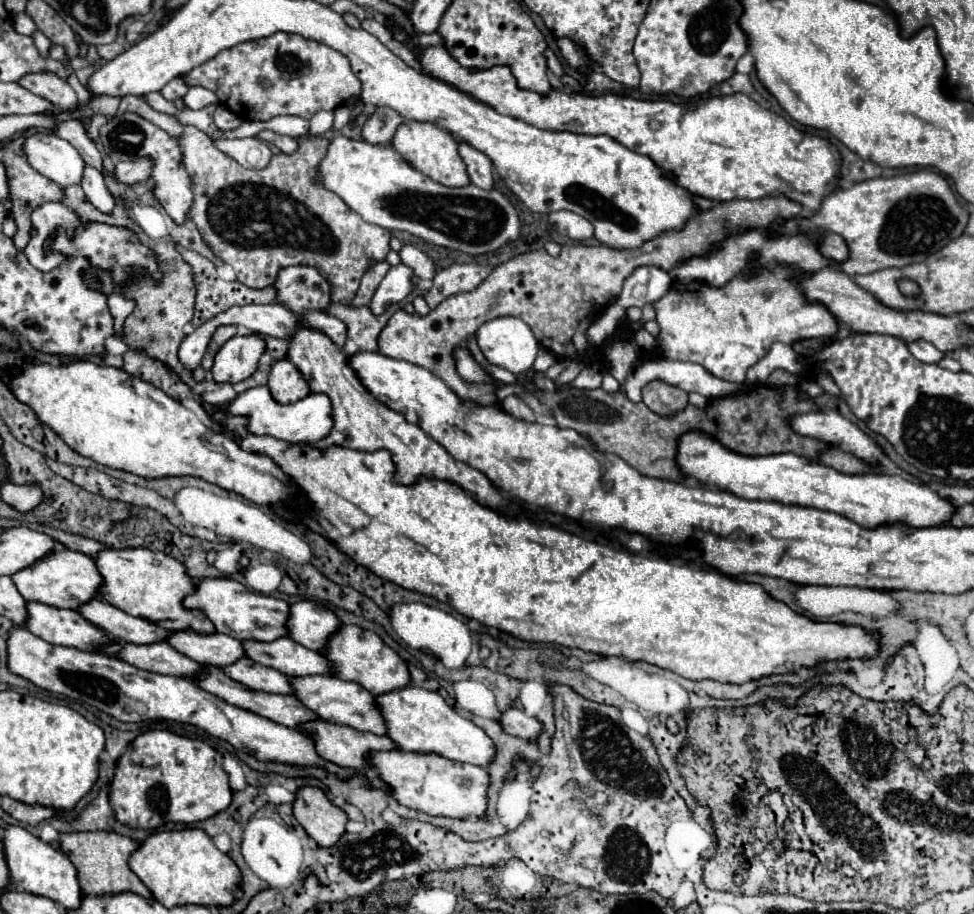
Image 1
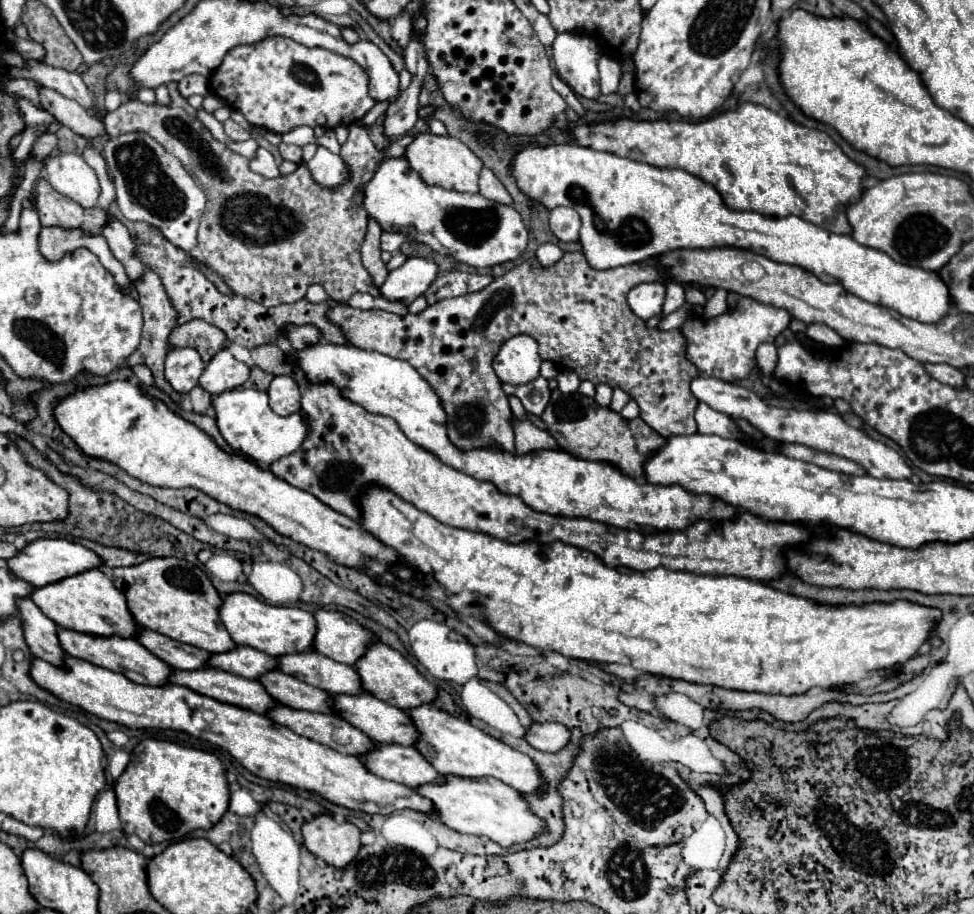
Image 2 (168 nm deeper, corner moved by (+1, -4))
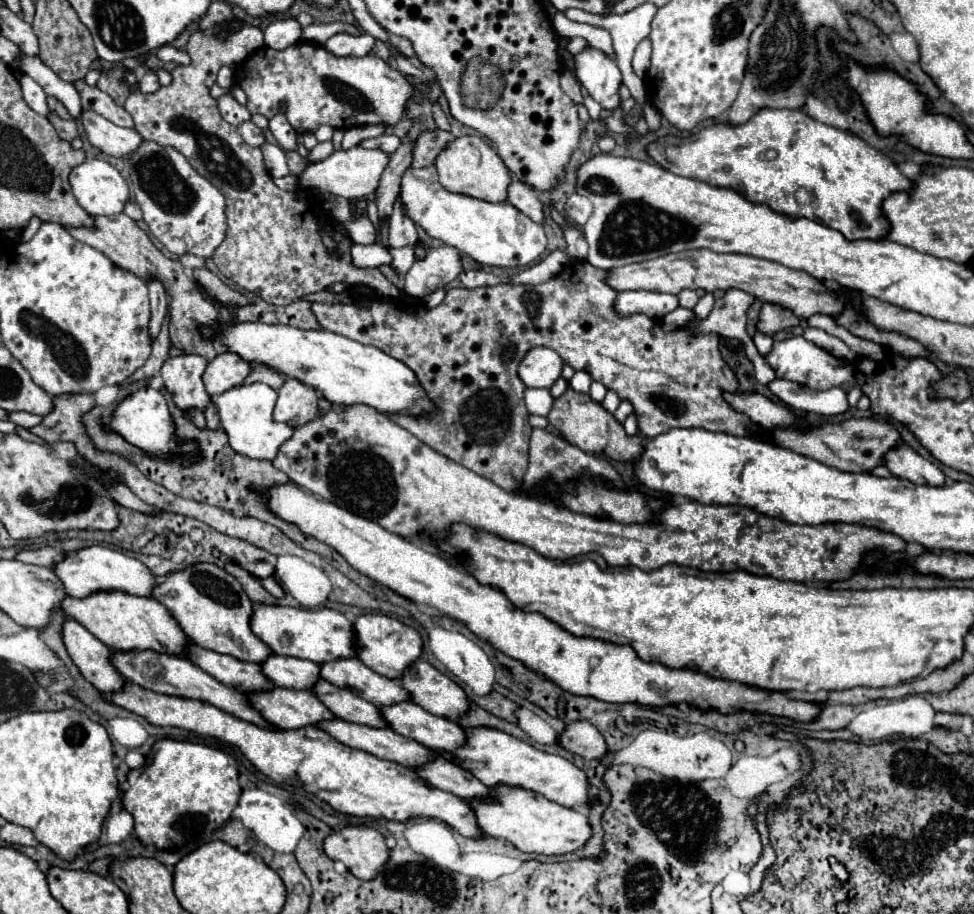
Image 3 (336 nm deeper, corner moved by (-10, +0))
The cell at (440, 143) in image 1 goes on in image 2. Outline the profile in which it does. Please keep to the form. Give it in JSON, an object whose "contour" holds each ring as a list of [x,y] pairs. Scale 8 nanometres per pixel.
{"contour":[[[431,132],[427,134],[419,134],[415,138],[415,142],[407,148],[407,160],[411,164],[411,168],[415,168],[415,172],[419,172],[419,176],[433,186],[441,186],[447,190],[455,190],[455,192],[469,192],[469,194],[477,194],[479,192],[479,174],[483,168],[483,162],[457,138],[451,136],[435,136]]]}

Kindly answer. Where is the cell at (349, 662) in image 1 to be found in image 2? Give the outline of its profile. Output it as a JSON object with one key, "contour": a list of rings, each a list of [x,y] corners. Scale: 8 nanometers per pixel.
{"contour":[[[387,644],[369,646],[367,654],[355,664],[355,668],[363,680],[363,688],[369,694],[373,694],[379,700],[393,704],[401,710],[411,710],[411,708],[417,708],[423,704],[431,704],[437,698],[437,686],[431,684],[429,680],[425,680],[405,656],[401,656],[397,650],[389,648]]]}

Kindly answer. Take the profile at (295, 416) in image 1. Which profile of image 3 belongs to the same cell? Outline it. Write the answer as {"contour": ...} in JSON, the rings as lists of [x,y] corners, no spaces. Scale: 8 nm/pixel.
{"contour":[[[240,384],[236,388],[230,388],[228,392],[220,394],[216,400],[218,414],[220,414],[220,424],[224,432],[228,434],[230,446],[248,458],[258,458],[258,460],[274,460],[280,446],[292,438],[294,428],[284,422],[274,422],[272,412],[276,404],[276,390],[268,388],[266,384]]]}

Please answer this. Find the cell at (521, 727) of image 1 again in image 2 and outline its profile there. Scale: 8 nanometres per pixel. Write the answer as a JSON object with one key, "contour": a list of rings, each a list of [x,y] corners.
{"contour":[[[533,722],[533,726],[527,730],[525,740],[537,750],[559,752],[569,744],[571,732],[569,732],[569,728],[565,728],[563,724],[557,724],[557,722],[545,722],[545,724]]]}

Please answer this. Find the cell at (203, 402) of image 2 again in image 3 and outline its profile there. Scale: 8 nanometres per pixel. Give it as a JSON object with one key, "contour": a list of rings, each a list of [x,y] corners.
{"contour":[[[214,402],[208,404],[208,408],[204,410],[204,414],[206,414],[206,426],[210,430],[218,430],[220,428],[220,420],[218,420],[218,412],[216,412],[216,404]]]}

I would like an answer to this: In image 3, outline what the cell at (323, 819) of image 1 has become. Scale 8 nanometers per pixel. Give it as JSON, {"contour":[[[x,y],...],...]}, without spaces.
{"contour":[[[344,826],[324,838],[324,852],[340,860],[360,880],[372,880],[388,860],[388,848],[378,830],[370,826]]]}

